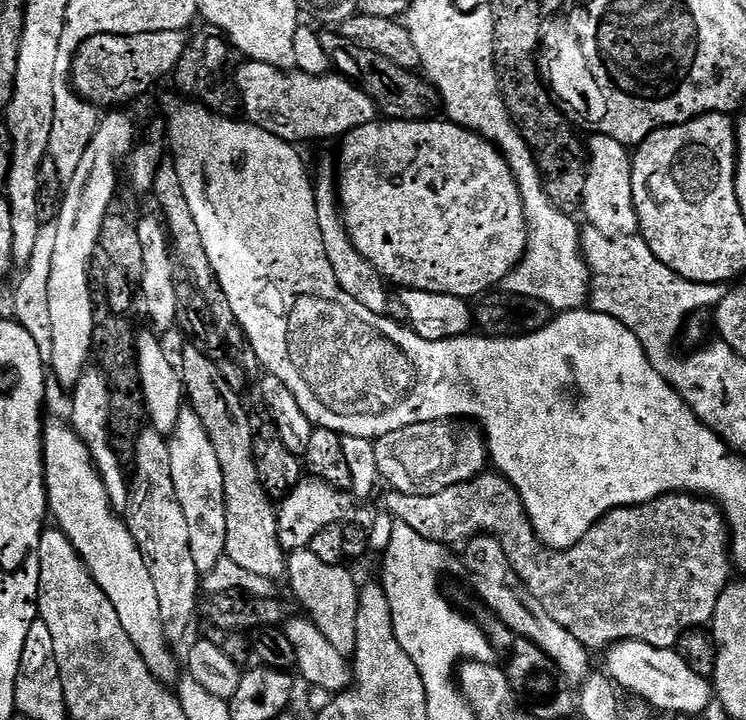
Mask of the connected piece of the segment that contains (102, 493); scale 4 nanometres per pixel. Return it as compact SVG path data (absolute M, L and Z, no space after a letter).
M67 423L52 424L42 432L42 463L44 466L44 486L48 490L48 510L51 519L56 519L55 527L68 537L68 541L76 553L88 567L89 574L98 582L105 597L110 601L116 615L122 622L122 630L131 636L137 651L144 657L147 667L160 668L164 664L163 656L167 654L169 643L164 634L164 619L158 610L158 594L154 590L154 582L144 562L144 555L139 552L134 538L131 536L123 519L113 508L106 486L92 465L92 456L88 447L77 438Z

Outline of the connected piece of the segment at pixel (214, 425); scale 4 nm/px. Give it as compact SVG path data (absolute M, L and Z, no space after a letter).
M188 342L180 354L180 377L187 401L197 414L213 444L213 448L220 462L223 474L224 506L225 506L225 544L224 551L232 560L240 560L242 570L252 572L255 576L270 574L275 568L283 569L286 556L280 547L280 540L276 536L276 513L273 501L264 491L257 478L257 464L255 459L256 436L252 434L252 422L244 408L243 402L232 388L232 384L222 378L218 368L200 348Z

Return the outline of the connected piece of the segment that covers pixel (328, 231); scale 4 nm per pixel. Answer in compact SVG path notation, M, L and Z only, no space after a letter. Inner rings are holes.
M328 168L320 172L320 177L314 180L314 224L322 234L322 242L326 246L326 258L330 258L330 266L334 266L334 278L338 282L341 292L350 294L353 304L365 313L377 312L383 314L390 299L389 285L376 268L370 266L362 254L354 246L344 228L344 221L340 214L338 203L338 180Z

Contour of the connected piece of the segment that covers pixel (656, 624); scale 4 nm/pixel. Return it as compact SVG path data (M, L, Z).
M488 475L475 476L429 496L389 491L384 500L387 515L422 538L445 546L460 546L481 534L494 537L525 593L550 614L558 626L566 626L566 630L589 650L604 650L620 640L637 640L655 648L675 649L687 628L707 625L711 621L718 598L730 583L730 538L723 513L713 501L695 494L674 492L645 504L615 508L593 525L577 544L557 550L544 547L534 538L514 485L505 476Z

